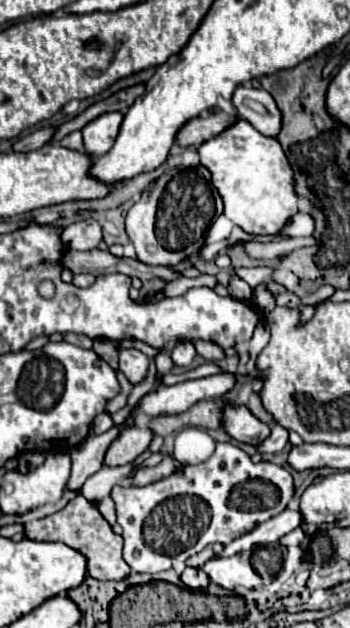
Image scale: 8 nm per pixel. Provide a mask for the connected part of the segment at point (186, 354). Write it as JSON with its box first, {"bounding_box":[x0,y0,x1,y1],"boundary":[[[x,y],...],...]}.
{"bounding_box":[172,342,196,366],"boundary":[[[180,342],[174,350],[172,350],[172,360],[174,360],[174,364],[176,366],[190,366],[192,364],[192,360],[194,360],[194,356],[196,356],[196,348],[194,348],[194,344],[192,342]]]}

